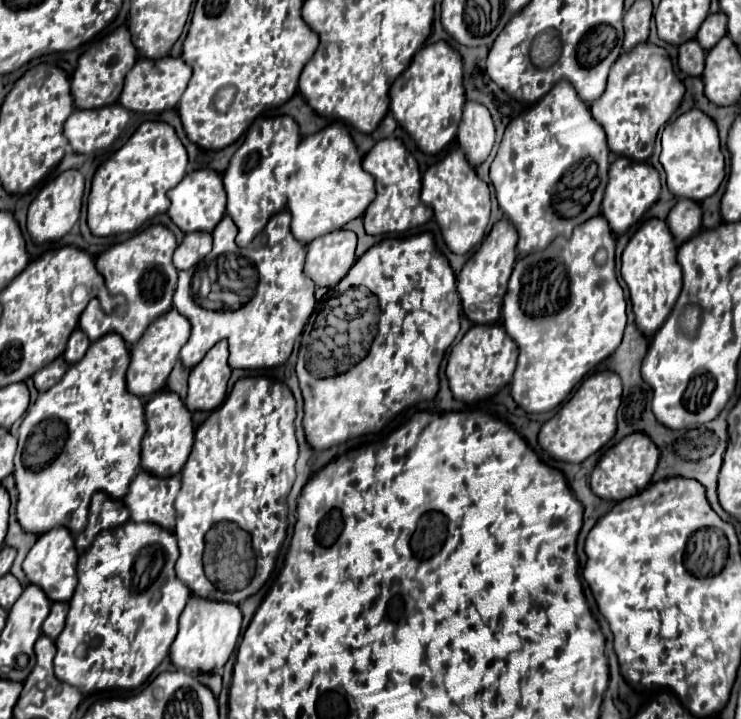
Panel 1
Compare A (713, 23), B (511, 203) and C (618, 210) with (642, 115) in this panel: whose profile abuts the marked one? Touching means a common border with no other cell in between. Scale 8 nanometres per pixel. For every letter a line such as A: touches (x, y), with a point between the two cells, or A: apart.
A: apart
B: touches (602, 128)
C: touches (631, 158)

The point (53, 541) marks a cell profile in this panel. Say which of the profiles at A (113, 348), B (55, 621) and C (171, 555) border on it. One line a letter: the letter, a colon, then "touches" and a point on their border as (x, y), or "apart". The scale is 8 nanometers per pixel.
A: touches (57, 526)
B: touches (60, 601)
C: touches (76, 583)

